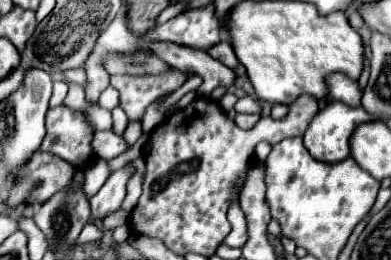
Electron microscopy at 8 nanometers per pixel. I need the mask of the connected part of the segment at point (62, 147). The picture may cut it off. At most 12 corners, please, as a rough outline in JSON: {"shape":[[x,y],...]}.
{"shape":[[50,108],[40,146],[78,168],[92,162],[82,112]]}

